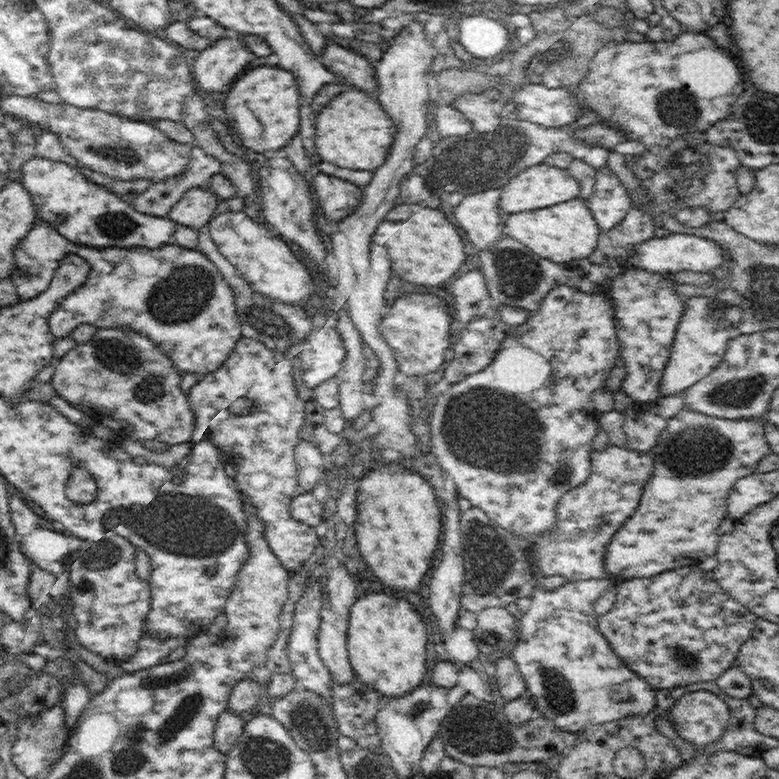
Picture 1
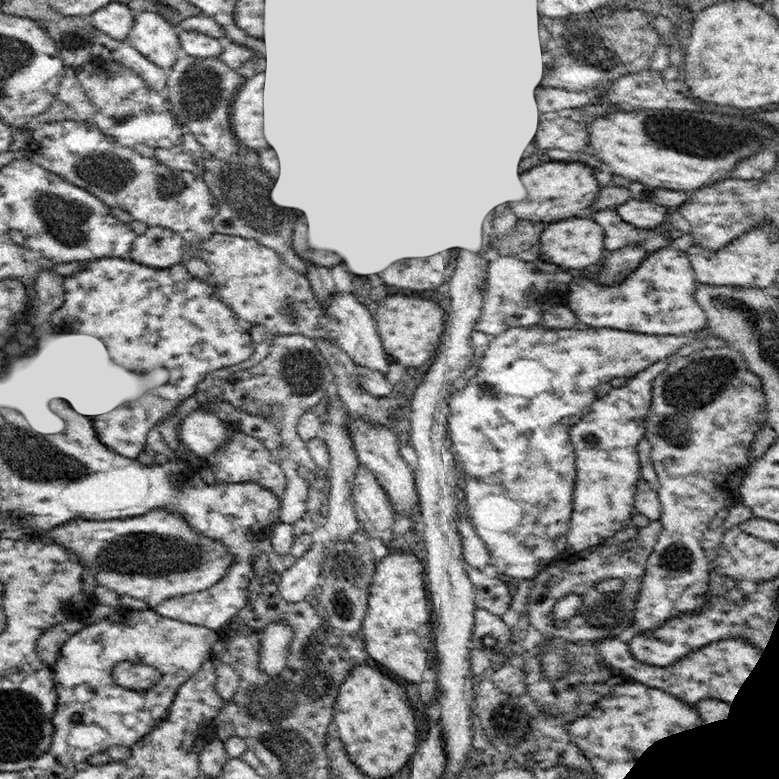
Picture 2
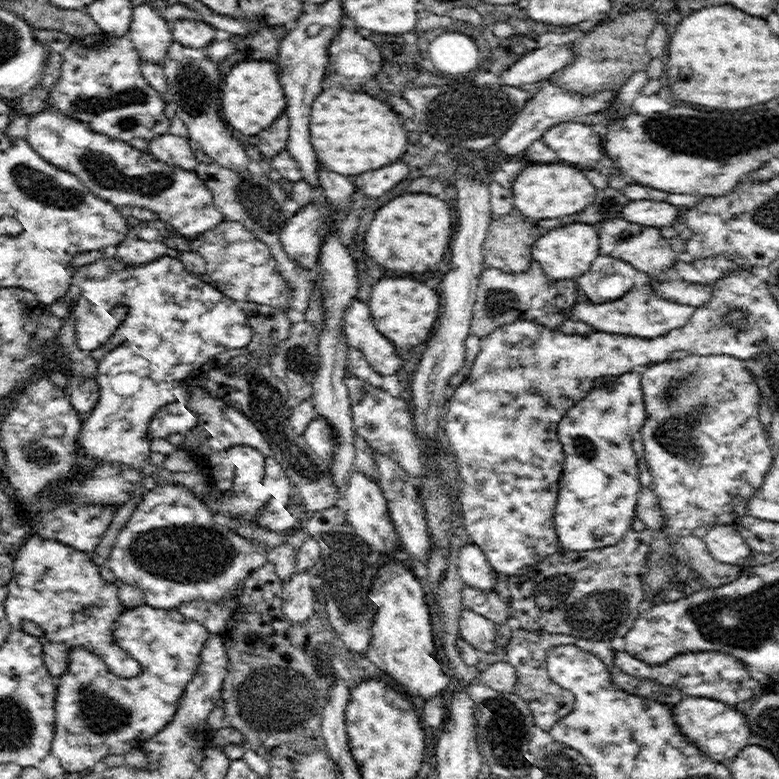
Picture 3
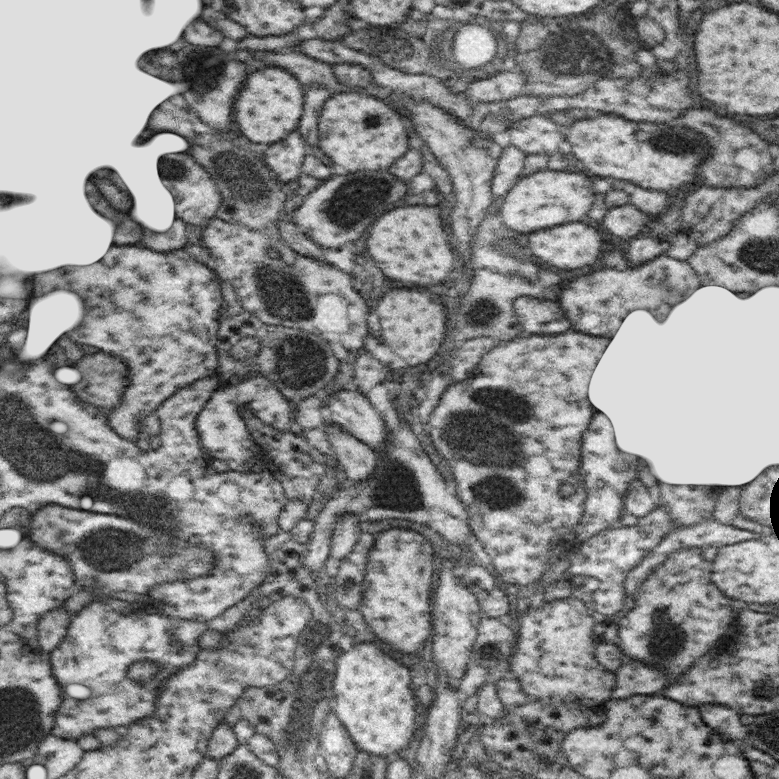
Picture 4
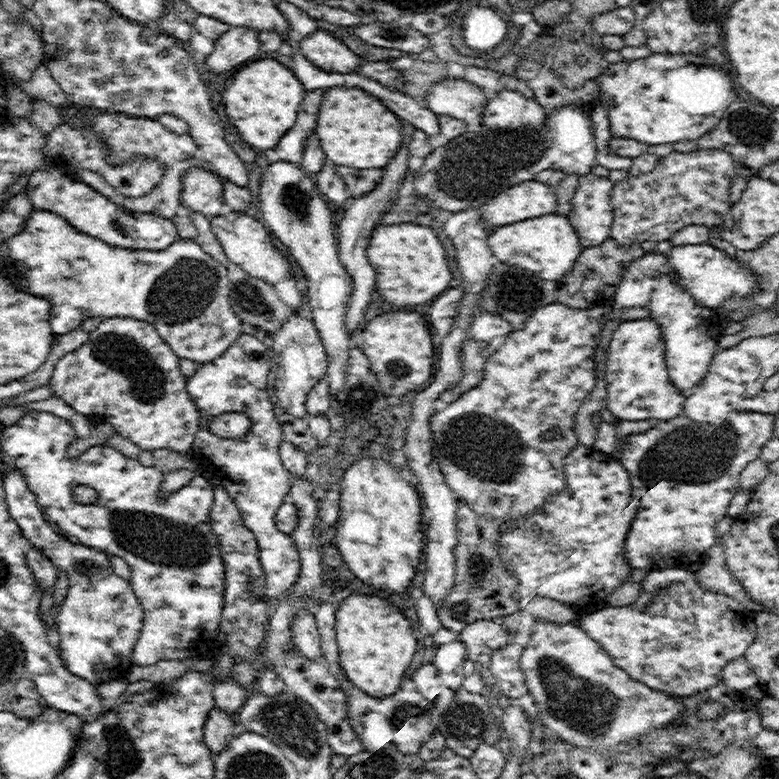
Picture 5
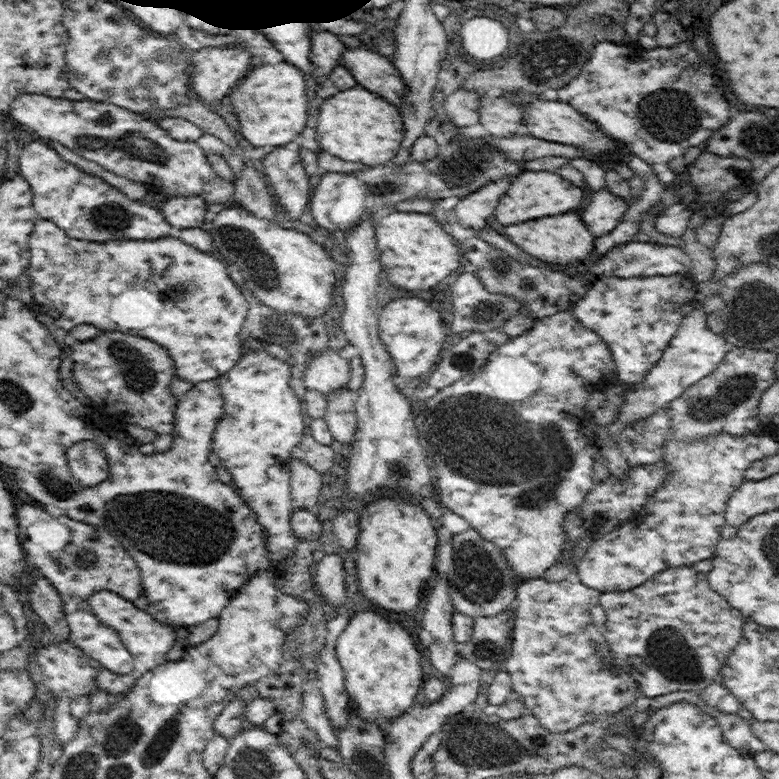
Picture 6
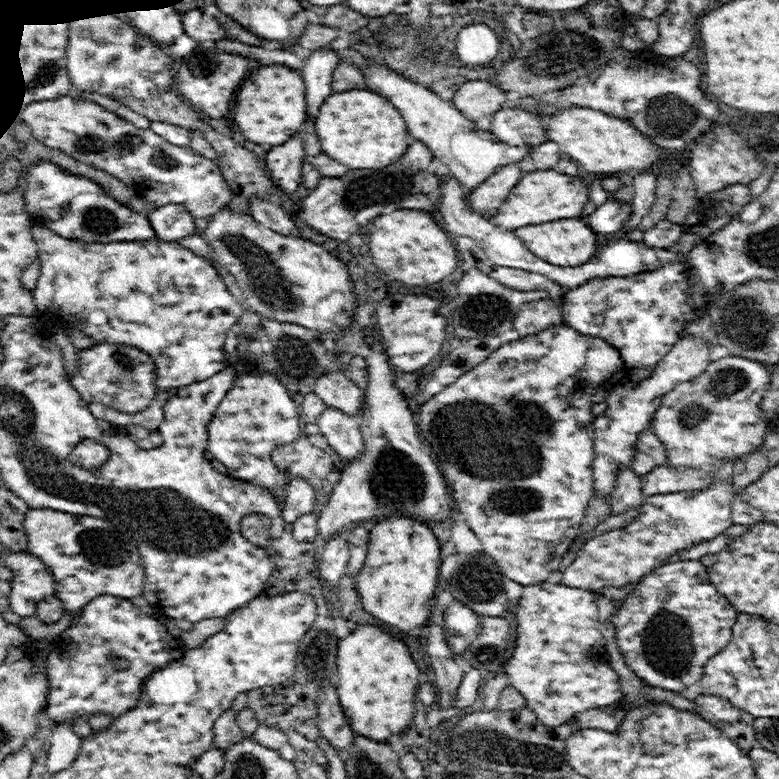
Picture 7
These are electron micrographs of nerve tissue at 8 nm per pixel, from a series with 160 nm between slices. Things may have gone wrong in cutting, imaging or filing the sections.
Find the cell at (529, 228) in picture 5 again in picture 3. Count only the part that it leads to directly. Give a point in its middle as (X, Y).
(566, 253)

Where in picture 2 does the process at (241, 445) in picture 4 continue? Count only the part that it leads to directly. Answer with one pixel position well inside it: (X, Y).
(203, 433)

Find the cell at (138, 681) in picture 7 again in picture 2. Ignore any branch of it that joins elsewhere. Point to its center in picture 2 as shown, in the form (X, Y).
(117, 716)

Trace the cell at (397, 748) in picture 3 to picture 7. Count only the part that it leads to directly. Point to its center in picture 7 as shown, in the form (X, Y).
(377, 679)

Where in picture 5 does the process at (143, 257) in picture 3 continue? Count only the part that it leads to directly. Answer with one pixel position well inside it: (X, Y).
(203, 191)

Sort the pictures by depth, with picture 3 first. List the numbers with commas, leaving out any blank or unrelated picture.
3, 2, 4, 7, 6, 1, 5

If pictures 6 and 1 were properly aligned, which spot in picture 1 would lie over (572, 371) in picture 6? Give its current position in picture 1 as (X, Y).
(579, 364)

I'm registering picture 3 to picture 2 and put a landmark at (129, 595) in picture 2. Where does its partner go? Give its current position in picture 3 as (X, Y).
(136, 593)

